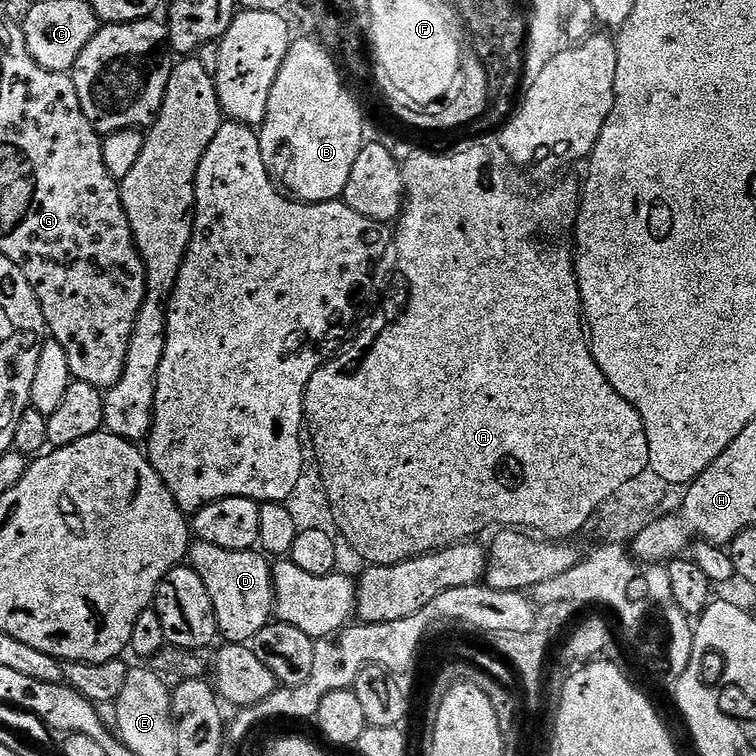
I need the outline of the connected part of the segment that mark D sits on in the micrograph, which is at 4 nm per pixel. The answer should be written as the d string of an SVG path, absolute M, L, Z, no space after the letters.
M205 540L191 541L187 563L202 578L214 602L217 633L229 644L248 644L273 619L276 595L272 589L272 564L259 550L222 550Z

